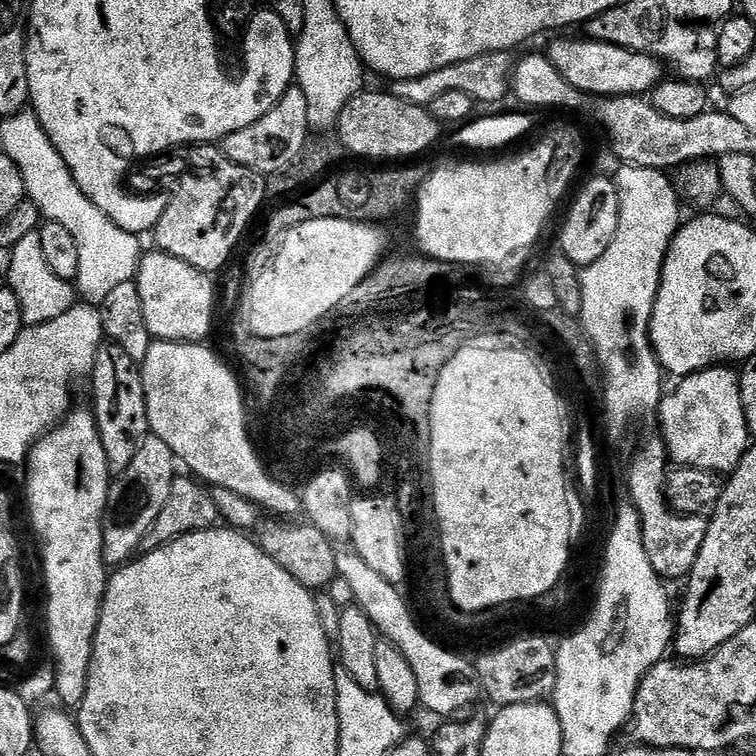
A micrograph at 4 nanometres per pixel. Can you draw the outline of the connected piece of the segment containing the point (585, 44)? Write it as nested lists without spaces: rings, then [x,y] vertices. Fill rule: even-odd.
[[[579,39],[556,40],[546,48],[546,55],[548,61],[558,70],[558,74],[562,74],[566,82],[570,82],[570,86],[574,86],[589,97],[644,96],[651,93],[652,89],[665,79],[665,65],[655,56],[626,50],[622,46],[603,44],[597,40]]]

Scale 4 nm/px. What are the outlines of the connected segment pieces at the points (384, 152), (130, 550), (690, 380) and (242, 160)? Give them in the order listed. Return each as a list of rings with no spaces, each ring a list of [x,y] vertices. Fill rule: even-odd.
[[[362,90],[342,110],[338,123],[338,139],[345,153],[361,156],[364,162],[404,162],[407,156],[420,156],[436,144],[442,132],[428,108],[414,106],[392,95],[391,91]]]
[[[148,435],[142,446],[138,446],[134,462],[130,462],[130,466],[111,481],[108,490],[102,538],[105,565],[123,566],[140,552],[142,538],[150,534],[158,514],[162,514],[162,506],[166,506],[166,498],[170,498],[177,475],[178,461],[174,450],[170,450],[162,438]]]
[[[728,366],[704,368],[701,372],[695,372],[683,377],[676,389],[669,391],[661,399],[658,415],[660,415],[659,435],[668,448],[668,455],[677,465],[685,468],[701,468],[707,472],[717,474],[730,474],[738,466],[745,452],[750,447],[748,435],[748,423],[742,406],[742,394],[740,393],[740,377]]]
[[[298,86],[289,88],[286,94],[258,122],[246,126],[246,130],[234,130],[234,134],[222,141],[223,159],[238,166],[246,166],[261,174],[271,174],[291,169],[300,160],[310,137],[307,122],[306,94]]]

